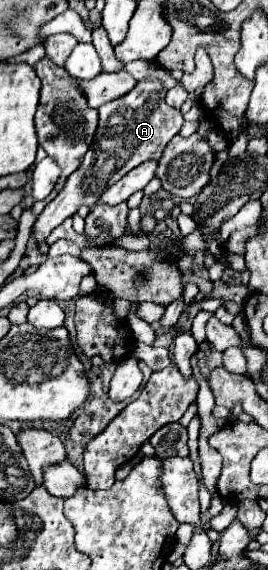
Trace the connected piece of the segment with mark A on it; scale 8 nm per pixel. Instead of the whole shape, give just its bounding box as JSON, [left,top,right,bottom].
[33,82,183,244]

